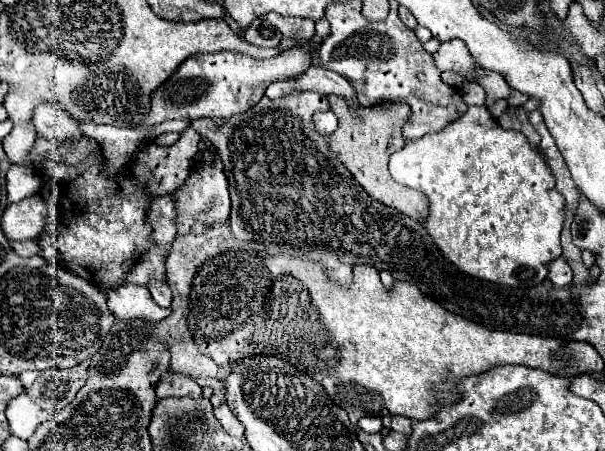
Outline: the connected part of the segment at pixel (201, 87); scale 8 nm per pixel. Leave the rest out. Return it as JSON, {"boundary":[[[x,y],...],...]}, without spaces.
{"boundary":[[[315,34],[309,40],[299,40],[293,48],[285,50],[283,54],[269,58],[269,60],[257,60],[233,52],[213,52],[213,54],[195,54],[187,58],[177,72],[153,92],[151,96],[151,114],[141,122],[141,126],[155,126],[165,120],[173,118],[229,118],[233,114],[241,114],[255,106],[263,94],[265,88],[275,80],[291,80],[293,76],[303,74],[311,66],[311,56],[319,48],[323,40]]]}

